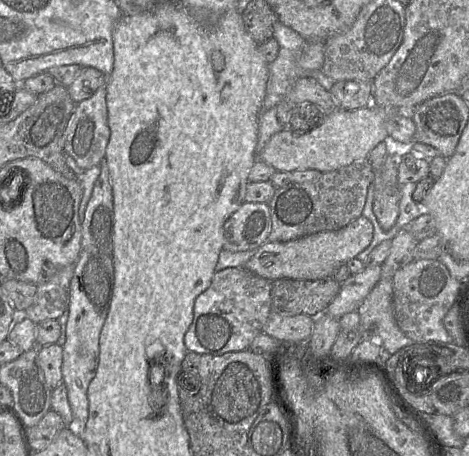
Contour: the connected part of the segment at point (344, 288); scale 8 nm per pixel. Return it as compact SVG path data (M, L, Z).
M369 265L363 271L351 275L341 283L339 293L328 305L325 312L340 319L346 313L357 311L381 279L381 270L381 265Z

